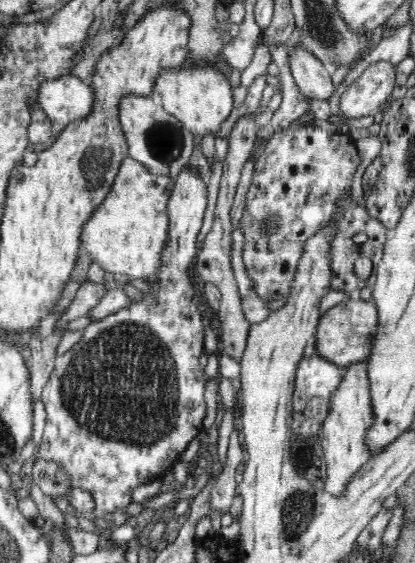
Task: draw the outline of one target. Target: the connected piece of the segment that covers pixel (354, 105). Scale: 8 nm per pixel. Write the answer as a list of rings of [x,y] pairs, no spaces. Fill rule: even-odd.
[[[372,63],[340,96],[342,120],[374,114],[391,97],[396,74],[397,67],[392,63]]]

